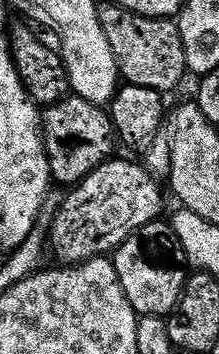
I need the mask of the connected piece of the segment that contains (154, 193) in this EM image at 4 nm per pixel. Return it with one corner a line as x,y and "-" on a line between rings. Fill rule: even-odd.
118,156
109,157
107,160
104,160
98,166
94,168
90,172
90,174
86,175
79,181
79,183
69,187
65,192
67,192
66,196
61,200
51,222
50,222
50,232
48,234
48,240
46,236
46,242
48,242
52,248
52,252
57,260
57,263
61,265
66,264
77,264
84,260
88,260
90,257
100,256
103,254
111,253
115,251
115,248
121,244
122,241
126,239
134,230
140,228
142,225
145,225
146,222
157,219
159,217
159,212
162,208
162,192
160,190
161,183
157,180
155,176
153,176
148,169
145,167
143,163
139,161
134,162
132,160
128,160
126,158
118,158

